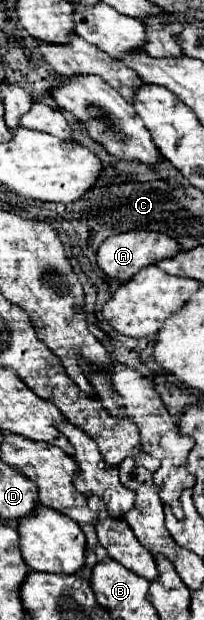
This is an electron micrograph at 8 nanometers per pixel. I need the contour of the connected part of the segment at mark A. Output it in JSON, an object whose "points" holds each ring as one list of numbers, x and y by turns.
{"points":[[129,231,129,233,119,233,119,235,113,235,109,237,101,247,99,247,99,253,97,253,97,263,99,267,113,279,119,279,119,281,129,281,131,277,135,277,143,267,147,265,153,265,157,261,163,261,163,259,169,259,169,257,175,257,177,253,181,251,181,245,165,235,165,233,153,233,153,231]]}

